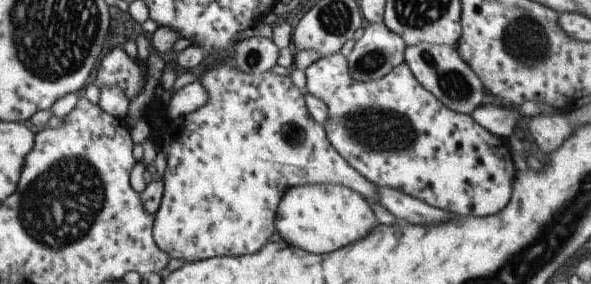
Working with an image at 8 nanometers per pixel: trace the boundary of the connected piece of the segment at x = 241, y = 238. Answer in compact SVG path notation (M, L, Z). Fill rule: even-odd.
M220 62L219 64L215 64L213 66L209 66L205 68L202 73L198 76L197 80L198 83L203 87L203 90L206 92L207 98L206 101L198 107L198 109L195 109L192 111L192 113L188 112L187 114L180 114L177 116L174 116L174 118L168 118L167 119L167 113L165 111L165 107L163 107L162 104L156 99L156 96L154 94L154 98L150 98L146 103L145 107L142 110L142 115L145 116L146 121L148 121L148 125L150 125L150 137L156 140L156 145L158 145L158 152L162 152L165 155L166 162L163 172L163 192L161 193L161 200L158 204L158 209L153 213L153 226L151 229L151 234L154 240L154 243L156 244L156 247L160 251L163 251L166 253L167 256L169 256L172 259L184 259L186 262L195 262L200 260L205 260L206 258L215 258L215 257L222 257L222 255L246 255L246 253L254 253L254 251L258 251L268 239L270 239L270 235L274 233L275 227L274 227L274 220L275 215L277 213L277 205L280 201L280 198L285 194L285 191L288 191L291 187L294 186L303 186L304 184L332 184L332 185L341 185L346 186L347 188L350 188L352 191L355 191L357 194L360 194L365 200L367 200L369 203L376 202L377 201L377 193L378 193L378 186L376 184L373 184L372 182L369 182L365 177L362 177L357 171L354 171L352 167L346 163L345 159L342 159L341 155L338 155L338 152L330 145L330 142L326 139L326 134L324 133L324 130L322 129L322 126L315 120L312 119L312 116L307 112L307 107L305 103L305 99L303 98L303 93L301 93L298 88L296 88L292 81L290 80L289 76L279 76L276 75L270 70L263 71L262 73L257 74L247 74L246 72L240 71L238 68L231 67L226 62Z

